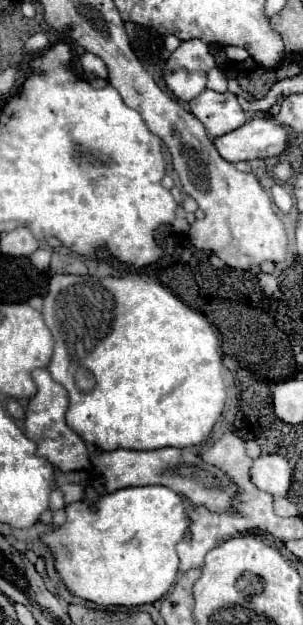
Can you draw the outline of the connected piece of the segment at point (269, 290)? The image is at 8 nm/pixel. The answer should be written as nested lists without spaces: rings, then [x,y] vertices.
[[[259,275],[259,285],[263,287],[263,295],[269,297],[269,299],[275,299],[279,301],[281,299],[281,289],[277,285],[277,279],[273,275]]]

